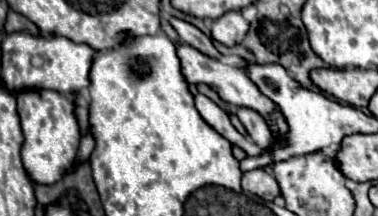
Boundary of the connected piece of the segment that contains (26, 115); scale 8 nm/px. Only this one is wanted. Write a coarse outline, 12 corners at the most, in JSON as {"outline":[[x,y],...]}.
{"outline":[[18,94],[28,176],[54,184],[80,144],[74,100]]}

